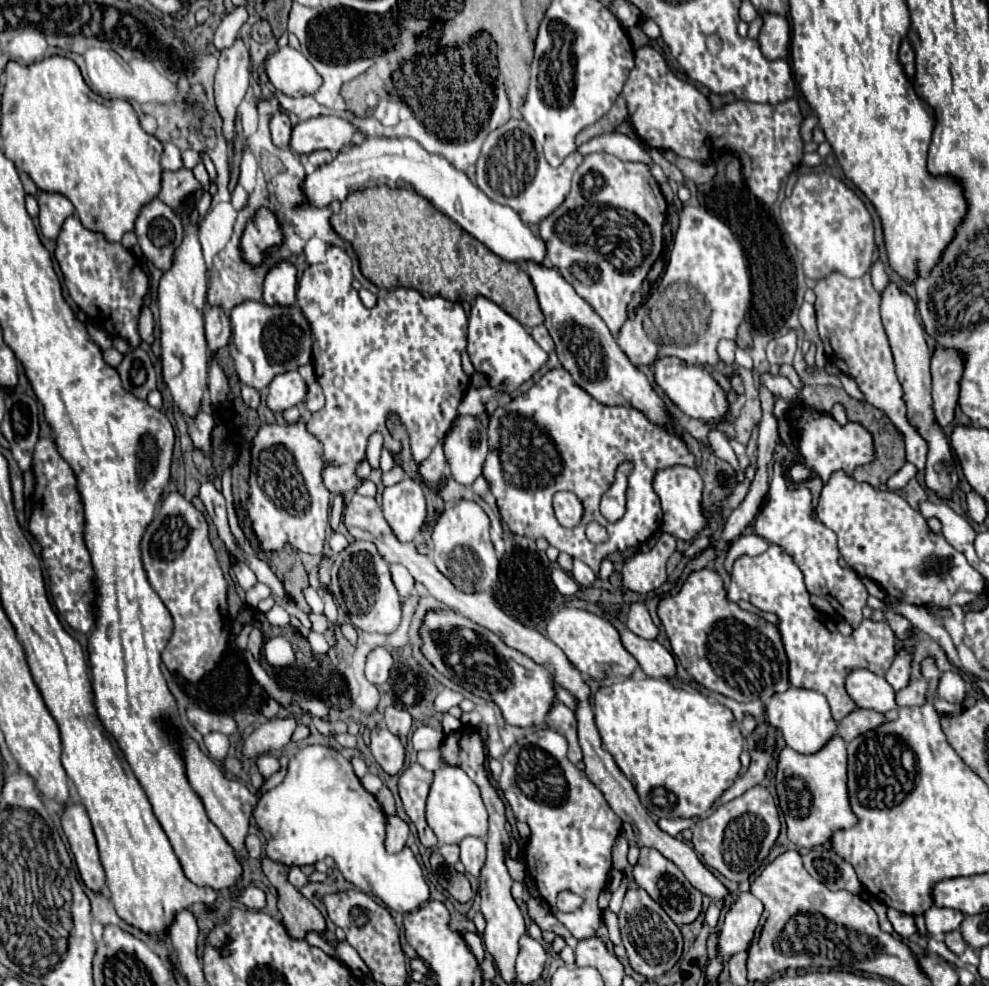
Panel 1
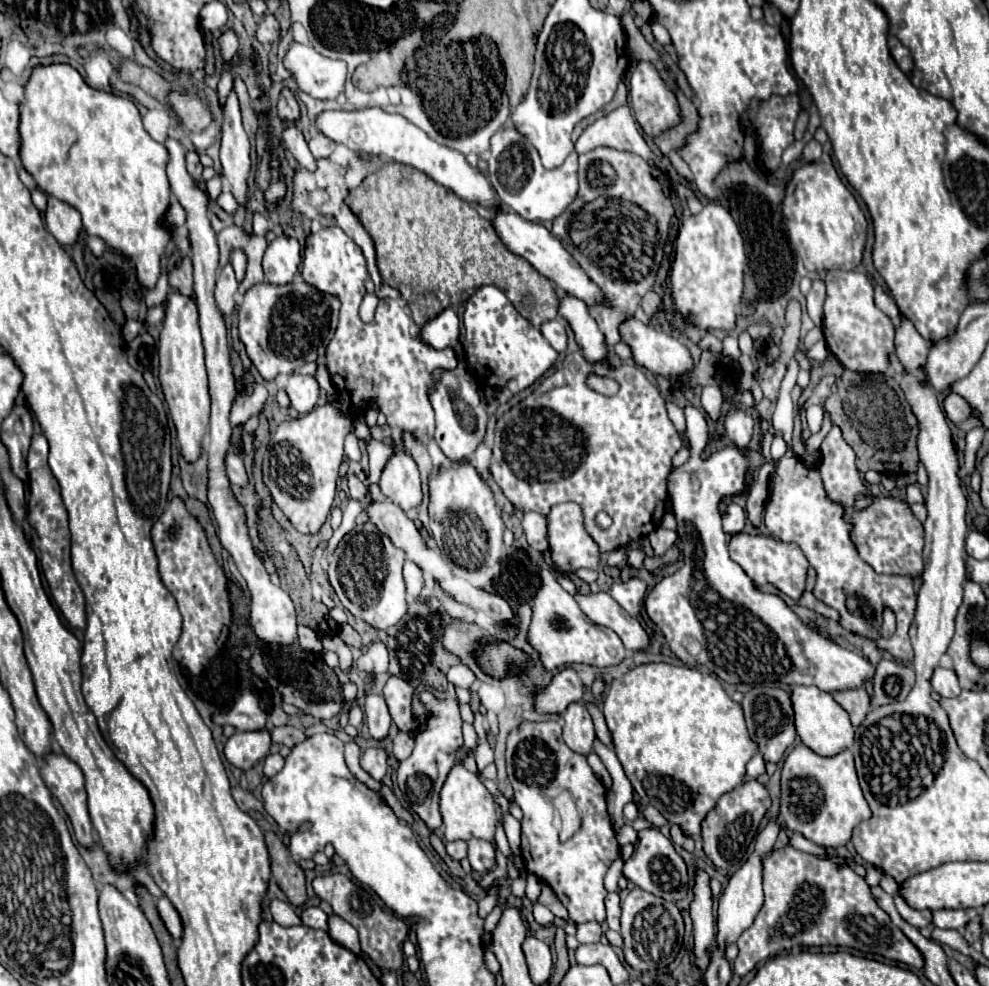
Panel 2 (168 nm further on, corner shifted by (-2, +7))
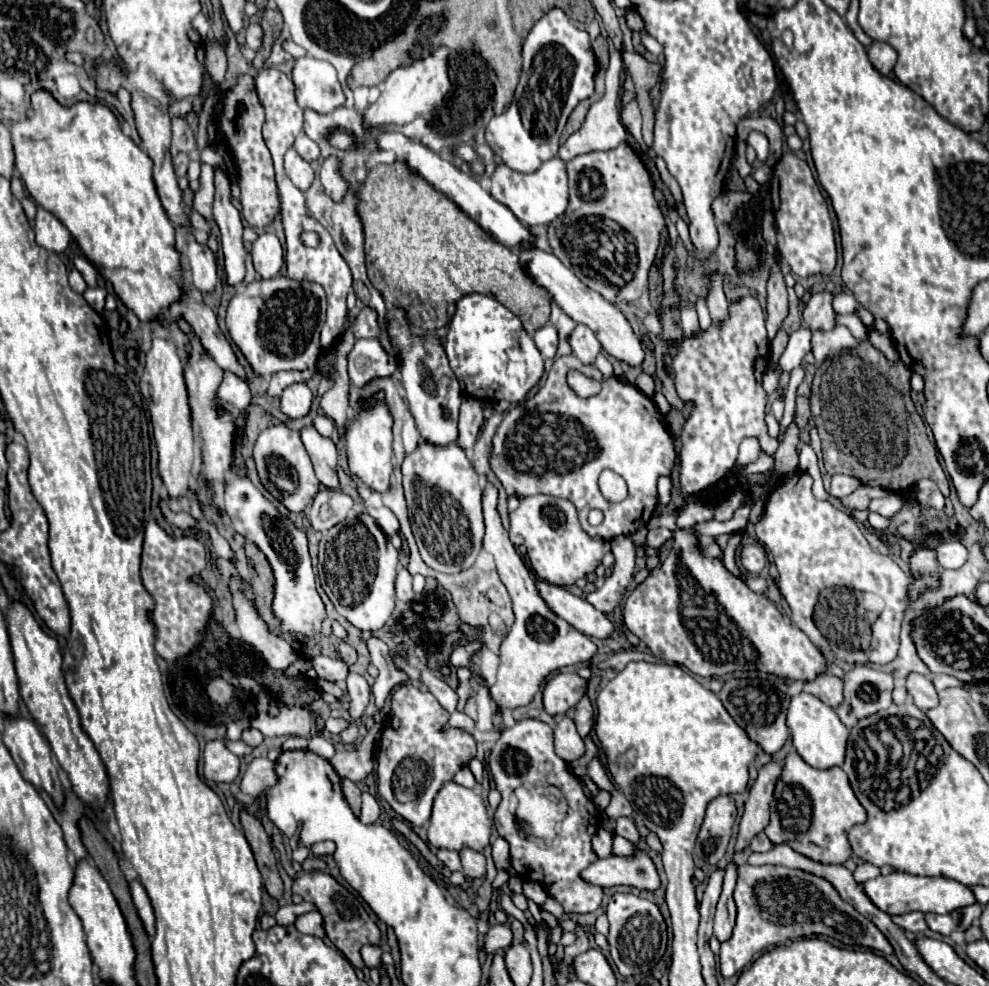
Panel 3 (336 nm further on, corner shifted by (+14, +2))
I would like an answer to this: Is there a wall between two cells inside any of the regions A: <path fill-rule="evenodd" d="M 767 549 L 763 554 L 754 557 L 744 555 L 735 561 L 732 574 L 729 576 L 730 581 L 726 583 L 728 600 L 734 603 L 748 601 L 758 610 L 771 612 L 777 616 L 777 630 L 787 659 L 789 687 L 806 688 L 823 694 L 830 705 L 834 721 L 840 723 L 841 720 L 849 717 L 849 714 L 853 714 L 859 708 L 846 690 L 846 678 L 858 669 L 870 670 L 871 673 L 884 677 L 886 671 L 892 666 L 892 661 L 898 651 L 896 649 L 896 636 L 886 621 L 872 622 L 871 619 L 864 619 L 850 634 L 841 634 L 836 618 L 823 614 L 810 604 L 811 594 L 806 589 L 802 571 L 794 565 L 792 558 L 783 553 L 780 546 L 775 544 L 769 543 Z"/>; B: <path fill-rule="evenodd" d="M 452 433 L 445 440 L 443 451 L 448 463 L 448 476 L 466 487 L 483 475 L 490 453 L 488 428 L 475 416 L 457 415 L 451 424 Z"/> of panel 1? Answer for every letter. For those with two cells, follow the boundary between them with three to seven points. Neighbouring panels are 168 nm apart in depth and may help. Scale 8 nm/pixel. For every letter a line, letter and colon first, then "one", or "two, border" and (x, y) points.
A: one
B: one

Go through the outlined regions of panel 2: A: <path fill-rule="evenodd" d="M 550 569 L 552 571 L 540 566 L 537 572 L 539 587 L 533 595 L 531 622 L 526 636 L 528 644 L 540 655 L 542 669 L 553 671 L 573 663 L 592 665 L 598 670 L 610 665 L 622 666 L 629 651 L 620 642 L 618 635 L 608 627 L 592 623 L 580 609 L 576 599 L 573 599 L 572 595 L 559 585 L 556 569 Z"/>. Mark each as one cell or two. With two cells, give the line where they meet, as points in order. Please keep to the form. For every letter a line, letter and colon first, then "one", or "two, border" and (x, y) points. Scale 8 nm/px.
A: one

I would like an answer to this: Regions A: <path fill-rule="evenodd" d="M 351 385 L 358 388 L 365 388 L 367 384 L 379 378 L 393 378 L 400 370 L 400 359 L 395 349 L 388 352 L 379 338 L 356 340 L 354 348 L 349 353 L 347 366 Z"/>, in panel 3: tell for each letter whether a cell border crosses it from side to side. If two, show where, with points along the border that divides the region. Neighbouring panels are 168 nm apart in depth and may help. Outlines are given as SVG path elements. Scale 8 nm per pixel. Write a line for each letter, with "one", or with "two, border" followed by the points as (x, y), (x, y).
A: one

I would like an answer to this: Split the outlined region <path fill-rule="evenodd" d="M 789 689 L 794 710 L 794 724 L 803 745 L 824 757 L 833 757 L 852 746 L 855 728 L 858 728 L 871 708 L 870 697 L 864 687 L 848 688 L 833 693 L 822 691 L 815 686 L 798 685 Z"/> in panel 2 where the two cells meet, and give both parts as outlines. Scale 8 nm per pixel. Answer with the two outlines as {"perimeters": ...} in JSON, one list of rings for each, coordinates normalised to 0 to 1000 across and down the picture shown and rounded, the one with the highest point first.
{"perimeters":[[[[807,695],[798,699],[803,720],[803,734],[812,756],[833,768],[842,768],[861,757],[865,737],[855,720],[845,713],[840,703],[824,696]]],[[[874,697],[842,701],[841,707],[859,726],[865,738],[872,733],[881,718],[879,704]]]]}

